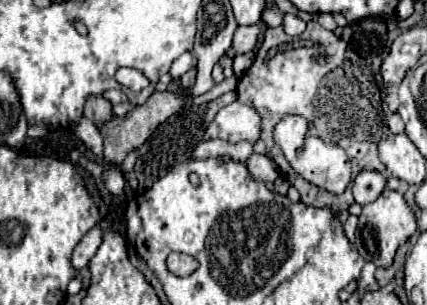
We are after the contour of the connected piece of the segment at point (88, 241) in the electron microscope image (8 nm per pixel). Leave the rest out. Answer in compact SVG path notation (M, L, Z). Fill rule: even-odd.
M96 225L94 229L90 229L90 231L84 235L84 239L76 245L76 249L74 249L74 253L72 253L72 267L74 267L76 271L80 271L80 269L84 269L84 267L88 265L88 261L90 261L90 259L94 257L94 253L96 253L100 241L102 241L102 229L100 229L100 225Z

